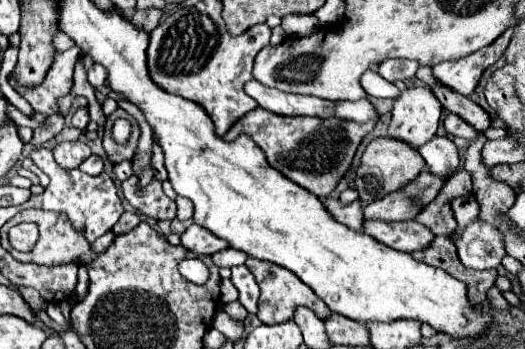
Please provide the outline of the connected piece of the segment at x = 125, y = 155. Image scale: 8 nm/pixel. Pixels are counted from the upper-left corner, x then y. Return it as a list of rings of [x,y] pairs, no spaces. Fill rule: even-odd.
[[[117,109],[111,117],[107,117],[105,135],[103,135],[103,147],[105,147],[107,157],[111,159],[111,163],[119,163],[119,161],[123,161],[123,159],[133,159],[133,155],[135,155],[135,147],[137,147],[137,141],[139,141],[139,135],[141,135],[141,133],[139,133],[139,125],[137,125],[137,121],[135,121],[129,113],[125,113],[123,109]],[[115,119],[127,119],[127,121],[131,123],[131,137],[129,137],[129,141],[127,141],[125,145],[115,143],[113,137],[111,137],[111,129],[113,129]]]

